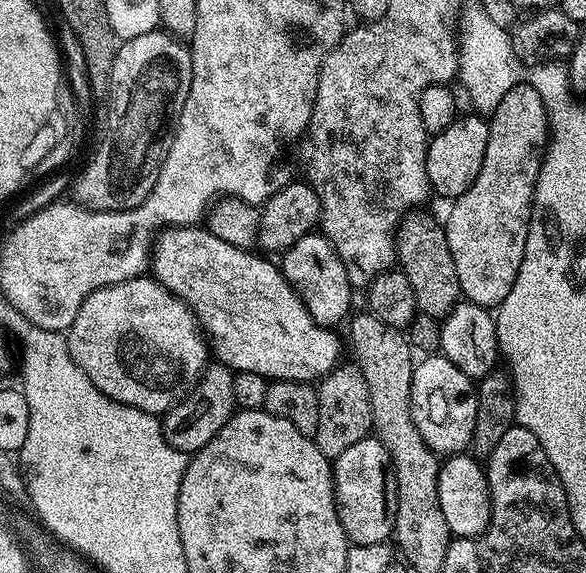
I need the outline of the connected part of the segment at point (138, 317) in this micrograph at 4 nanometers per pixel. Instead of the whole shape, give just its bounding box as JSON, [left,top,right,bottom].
[67,277,211,417]

